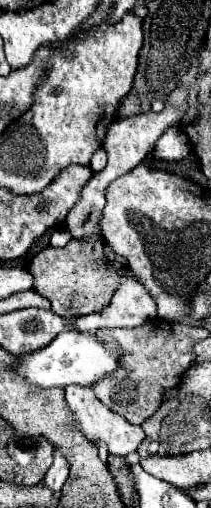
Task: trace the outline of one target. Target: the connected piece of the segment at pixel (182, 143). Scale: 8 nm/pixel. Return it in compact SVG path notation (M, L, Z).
M179 126L165 130L155 142L151 154L159 160L181 160L191 152L189 138L179 130Z

